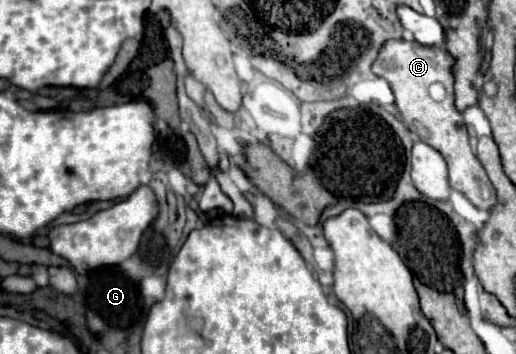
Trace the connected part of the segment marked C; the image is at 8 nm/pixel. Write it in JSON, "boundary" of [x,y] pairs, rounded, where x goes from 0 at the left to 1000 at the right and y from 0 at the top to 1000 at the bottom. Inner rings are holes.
{"boundary":[[[756,110],[736,133],[721,201],[733,218],[744,218],[760,246],[767,302],[791,364],[864,449],[872,523],[899,545],[922,585],[946,596],[950,585],[957,585],[961,551],[957,528],[950,528],[950,506],[942,506],[942,483],[934,483],[926,444],[919,438],[907,404],[903,353],[895,342],[891,314],[880,297],[876,184],[880,167],[868,155],[860,133],[826,133],[806,116]],[[845,251],[857,251],[857,263],[845,263]]]}

